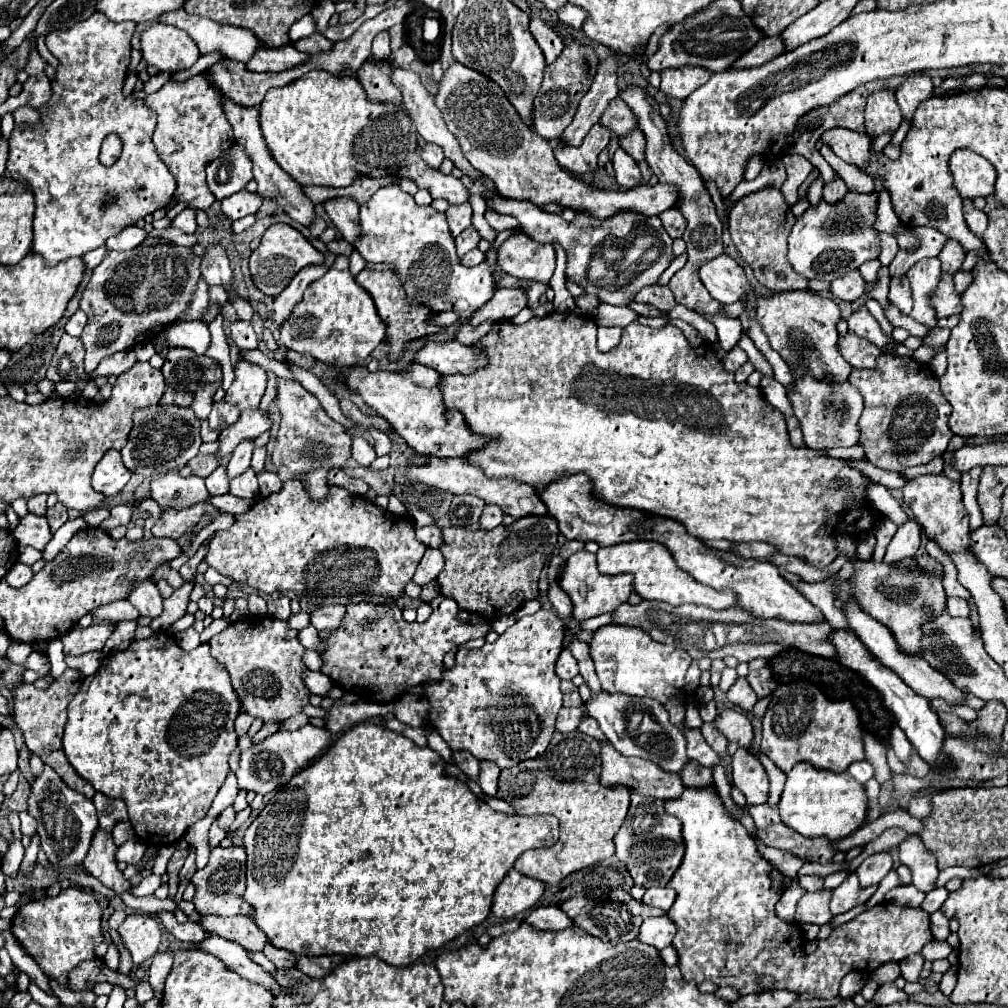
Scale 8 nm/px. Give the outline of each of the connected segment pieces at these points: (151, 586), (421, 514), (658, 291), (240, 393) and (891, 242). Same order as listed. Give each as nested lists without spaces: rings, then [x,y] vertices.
[[[152,580],[138,582],[138,586],[130,592],[128,600],[136,606],[140,616],[158,618],[162,614],[162,596],[158,594],[158,588]]]
[[[413,504],[409,505],[408,512],[413,517],[413,519],[415,519],[417,527],[436,524],[435,520],[430,515]]]
[[[656,284],[642,288],[642,292],[636,294],[634,300],[636,300],[636,302],[646,302],[646,304],[654,306],[654,308],[660,310],[660,312],[672,310],[672,308],[676,306],[670,288],[668,288],[668,286],[656,286]]]
[[[238,358],[234,374],[234,384],[226,390],[224,400],[234,402],[240,410],[258,406],[266,388],[266,372],[258,364],[252,364],[246,358]]]
[[[880,234],[880,256],[878,256],[880,264],[882,266],[888,266],[894,260],[896,254],[898,254],[896,238],[890,236],[890,234]]]

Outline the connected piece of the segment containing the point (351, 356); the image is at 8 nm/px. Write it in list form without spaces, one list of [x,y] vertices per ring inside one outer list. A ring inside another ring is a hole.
[[[338,256],[330,270],[306,288],[302,302],[296,304],[290,320],[280,328],[280,344],[294,352],[312,354],[322,364],[348,368],[362,364],[384,340],[384,334],[386,326],[382,326],[374,302],[350,274],[348,258]]]

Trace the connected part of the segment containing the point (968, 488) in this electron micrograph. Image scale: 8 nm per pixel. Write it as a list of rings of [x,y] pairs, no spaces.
[[[974,466],[972,470],[964,472],[960,478],[962,484],[962,494],[964,494],[964,506],[966,512],[970,516],[970,524],[982,524],[982,512],[978,510],[978,502],[976,502],[976,492],[978,492],[978,478],[980,478],[982,468]]]

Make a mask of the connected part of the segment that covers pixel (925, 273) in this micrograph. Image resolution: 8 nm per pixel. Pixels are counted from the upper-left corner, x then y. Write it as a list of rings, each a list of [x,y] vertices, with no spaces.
[[[924,258],[916,262],[906,274],[912,286],[912,298],[914,298],[914,310],[910,316],[928,328],[934,328],[938,320],[934,316],[934,308],[930,306],[930,292],[938,284],[940,272],[942,270],[940,270],[938,258]]]

